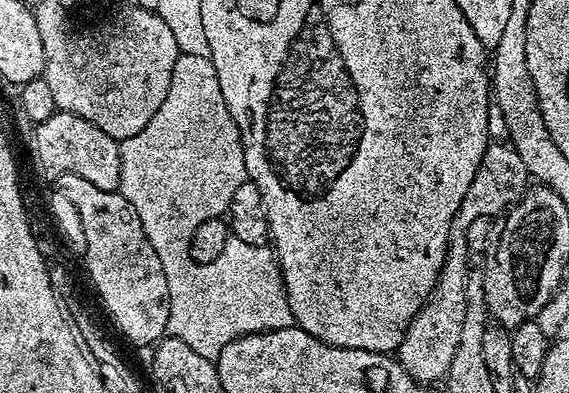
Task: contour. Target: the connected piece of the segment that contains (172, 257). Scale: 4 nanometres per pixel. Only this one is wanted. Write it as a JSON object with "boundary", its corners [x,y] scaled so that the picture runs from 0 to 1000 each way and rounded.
{"boundary":[[[315,137],[309,176],[302,176],[302,206],[295,216],[295,247],[288,247],[288,267],[274,277],[274,298],[267,298],[267,308],[260,308],[260,318],[253,318],[253,328],[246,328],[239,349],[213,356],[211,372],[214,499],[227,511],[232,532],[239,532],[239,552],[246,552],[253,593],[260,593],[260,613],[267,613],[267,634],[274,634],[274,654],[281,654],[281,684],[288,684],[288,705],[295,715],[297,850],[323,868],[323,878],[337,878],[337,888],[344,888],[351,908],[380,916],[394,878],[425,852],[511,830],[517,809],[487,667],[475,664],[467,690],[415,692],[411,730],[395,730],[387,712],[376,710],[369,730],[378,743],[369,740],[362,751],[355,733],[362,710],[348,700],[351,672],[334,651],[337,593],[344,593],[344,583],[351,583],[359,562],[395,550],[402,539],[415,481],[422,481],[422,471],[436,455],[422,328],[415,308],[408,308],[401,267],[394,267],[394,237],[387,237],[387,196],[380,196],[380,176],[367,145]]]}

